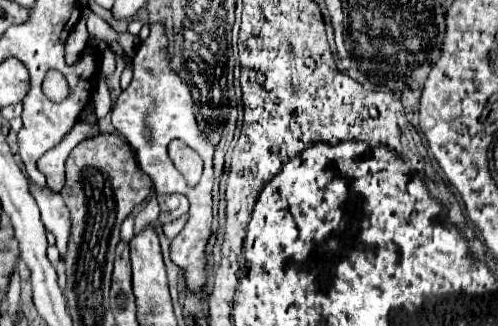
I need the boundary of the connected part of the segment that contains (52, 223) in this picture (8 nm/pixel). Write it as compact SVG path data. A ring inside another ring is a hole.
M28 181L28 189L30 195L34 197L38 209L40 209L40 219L44 223L44 227L54 233L56 237L56 247L60 253L60 261L56 265L56 273L58 273L58 285L64 291L66 285L66 265L64 265L64 253L67 251L67 245L70 237L70 211L66 207L66 203L62 201L62 197L46 187L38 187L36 183Z

